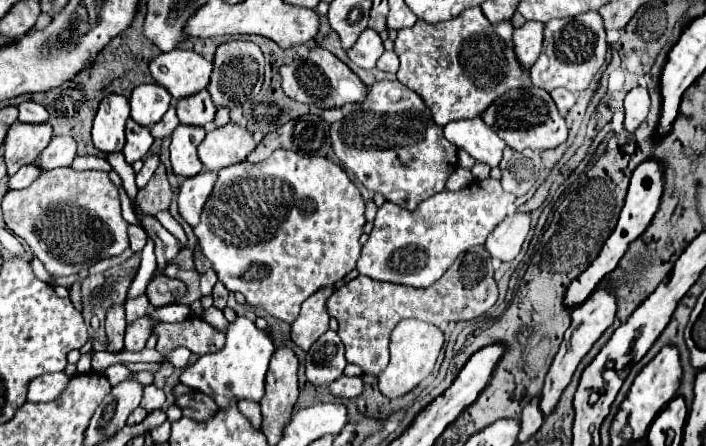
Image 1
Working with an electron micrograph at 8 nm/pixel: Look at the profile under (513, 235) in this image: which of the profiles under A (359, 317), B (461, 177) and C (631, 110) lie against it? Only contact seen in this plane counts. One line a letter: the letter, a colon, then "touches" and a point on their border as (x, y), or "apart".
A: touches (487, 250)
B: apart
C: apart

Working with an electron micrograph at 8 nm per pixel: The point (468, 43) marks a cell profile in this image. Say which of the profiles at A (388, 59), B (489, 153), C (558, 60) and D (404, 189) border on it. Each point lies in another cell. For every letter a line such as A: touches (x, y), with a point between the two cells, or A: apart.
A: touches (398, 59)
B: touches (461, 119)
C: touches (530, 76)
D: touches (423, 101)

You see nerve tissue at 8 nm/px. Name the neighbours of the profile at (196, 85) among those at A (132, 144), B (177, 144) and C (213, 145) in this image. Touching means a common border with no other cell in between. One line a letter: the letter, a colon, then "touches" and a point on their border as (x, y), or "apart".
A: apart
B: apart
C: apart

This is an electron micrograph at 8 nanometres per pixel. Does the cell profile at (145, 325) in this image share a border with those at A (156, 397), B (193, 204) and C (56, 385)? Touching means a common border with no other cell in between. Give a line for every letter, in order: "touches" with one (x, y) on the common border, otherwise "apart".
A: apart
B: apart
C: apart

